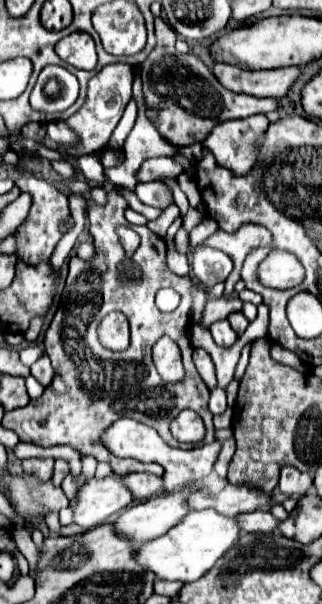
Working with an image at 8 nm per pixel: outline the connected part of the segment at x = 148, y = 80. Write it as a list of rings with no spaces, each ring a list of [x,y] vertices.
[[[158,16],[154,24],[158,44],[142,64],[142,90],[146,102],[150,102],[150,106],[158,106],[158,122],[154,122],[154,126],[170,144],[188,146],[202,142],[212,132],[214,120],[226,122],[248,118],[252,114],[282,110],[282,104],[276,98],[254,98],[226,90],[202,60],[190,54],[180,54],[176,50],[176,34],[164,18]]]

